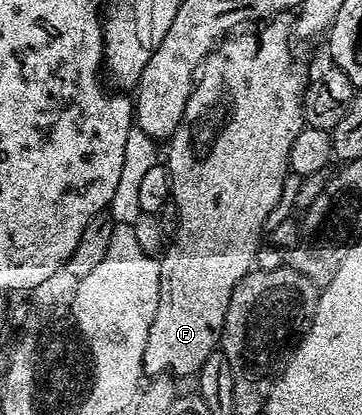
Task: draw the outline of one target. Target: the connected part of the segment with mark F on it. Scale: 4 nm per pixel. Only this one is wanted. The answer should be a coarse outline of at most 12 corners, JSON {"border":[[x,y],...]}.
{"border":[[283,19],[212,49],[165,164],[143,372],[198,374],[304,129]]}

